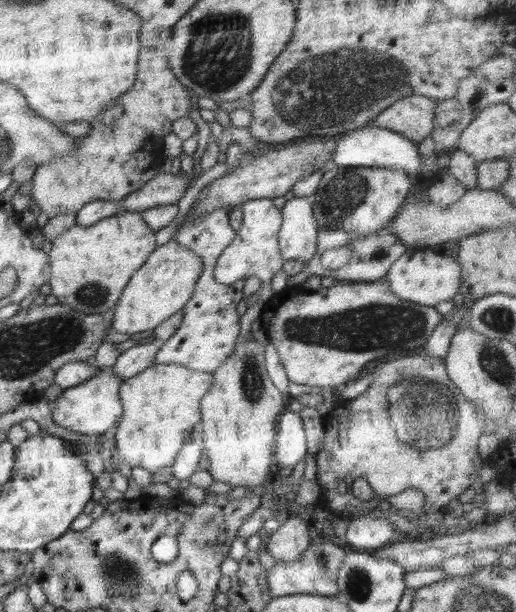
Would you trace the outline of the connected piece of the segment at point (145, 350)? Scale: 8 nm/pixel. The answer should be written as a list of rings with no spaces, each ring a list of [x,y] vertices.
[[[158,342],[134,346],[121,353],[111,368],[121,380],[132,378],[154,365],[154,357],[159,348]]]

